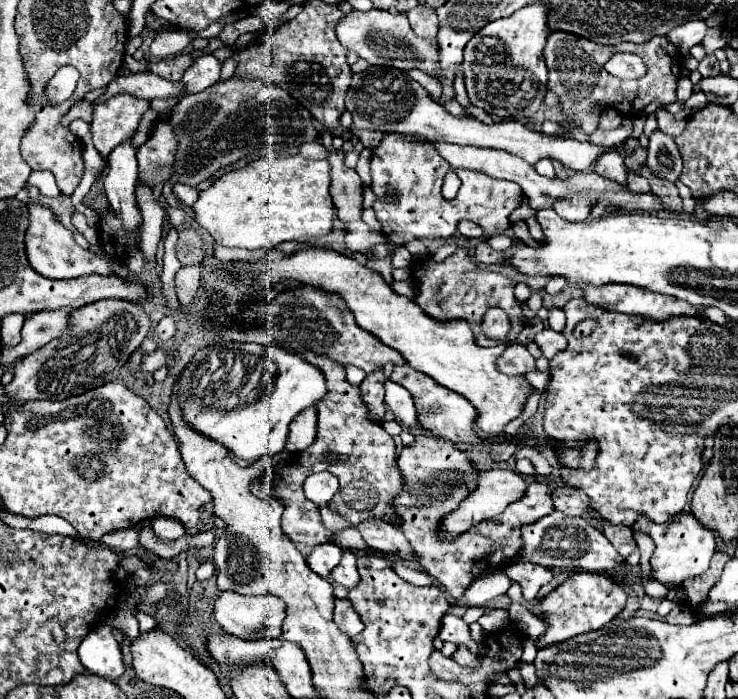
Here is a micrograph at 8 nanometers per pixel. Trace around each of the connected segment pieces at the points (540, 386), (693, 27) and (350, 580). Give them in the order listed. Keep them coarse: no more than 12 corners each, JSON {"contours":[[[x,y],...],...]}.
{"contours":[[[530,370],[524,374],[536,390],[544,392],[548,386],[546,372]],[[690,20],[668,34],[668,40],[688,52],[706,36],[704,20]],[[344,550],[330,580],[348,590],[358,584],[356,554]]]}

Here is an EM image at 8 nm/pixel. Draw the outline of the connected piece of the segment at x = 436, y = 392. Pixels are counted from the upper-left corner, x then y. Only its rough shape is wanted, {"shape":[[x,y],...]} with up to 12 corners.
{"shape":[[408,364],[390,380],[412,394],[422,428],[452,442],[484,442],[474,406]]}

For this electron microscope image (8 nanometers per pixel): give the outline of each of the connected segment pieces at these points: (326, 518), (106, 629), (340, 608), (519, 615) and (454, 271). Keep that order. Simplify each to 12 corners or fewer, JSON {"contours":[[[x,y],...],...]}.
{"contours":[[[328,506],[320,508],[324,528],[330,532],[350,528],[342,516]],[[112,626],[92,630],[78,646],[82,666],[116,680],[124,674]],[[348,598],[334,600],[334,622],[350,638],[364,630]],[[512,581],[507,593],[511,624],[535,644],[546,624],[523,607],[522,589]],[[464,248],[412,272],[414,302],[434,320],[468,320],[478,346],[480,328],[502,308],[516,340],[522,306],[514,282],[472,264]]]}

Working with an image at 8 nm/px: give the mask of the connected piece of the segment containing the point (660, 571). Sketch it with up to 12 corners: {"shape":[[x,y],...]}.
{"shape":[[692,514],[640,518],[656,542],[650,576],[666,588],[708,570],[714,532]]}

